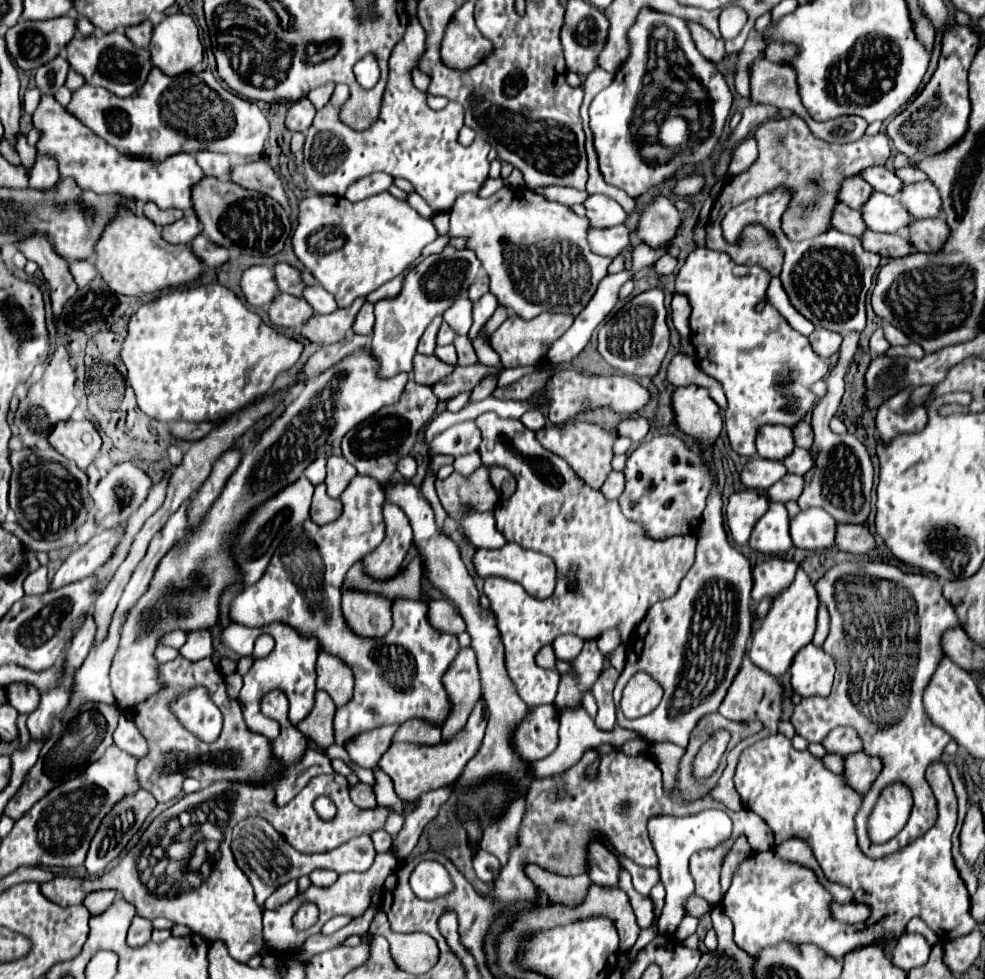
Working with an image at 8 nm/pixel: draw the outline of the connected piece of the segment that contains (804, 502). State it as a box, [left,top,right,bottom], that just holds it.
[799,331,873,523]

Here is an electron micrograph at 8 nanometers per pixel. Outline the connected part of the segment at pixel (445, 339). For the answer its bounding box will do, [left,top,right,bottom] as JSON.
[437,321,455,345]

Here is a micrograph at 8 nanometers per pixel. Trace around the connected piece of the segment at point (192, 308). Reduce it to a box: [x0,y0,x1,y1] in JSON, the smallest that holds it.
[121,285,303,421]

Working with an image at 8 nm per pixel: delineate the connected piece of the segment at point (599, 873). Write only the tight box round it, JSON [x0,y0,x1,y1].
[587,839,619,887]

